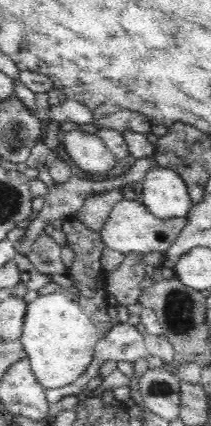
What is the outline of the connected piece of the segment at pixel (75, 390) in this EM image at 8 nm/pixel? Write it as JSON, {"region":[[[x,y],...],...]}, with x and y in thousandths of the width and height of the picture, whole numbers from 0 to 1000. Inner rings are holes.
{"region":[[[555,758],[488,798],[464,796],[445,815],[441,845],[403,878],[336,904],[218,913],[227,944],[270,946],[318,927],[355,927],[389,934],[412,920],[412,899],[460,883],[464,871],[498,850],[621,847],[697,840],[711,829],[697,824],[678,786],[645,768],[611,758]]]}

